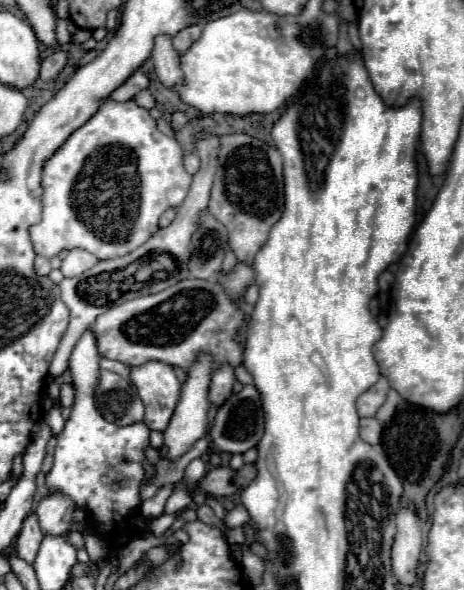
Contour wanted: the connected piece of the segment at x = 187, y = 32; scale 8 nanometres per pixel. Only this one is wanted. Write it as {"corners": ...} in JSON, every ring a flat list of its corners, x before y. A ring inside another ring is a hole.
{"corners":[[190,25,186,29,182,29,176,37,174,37,174,49,178,51,178,55,182,55,182,51,188,51,192,47,194,41,198,41,198,35,202,33,200,25]]}

